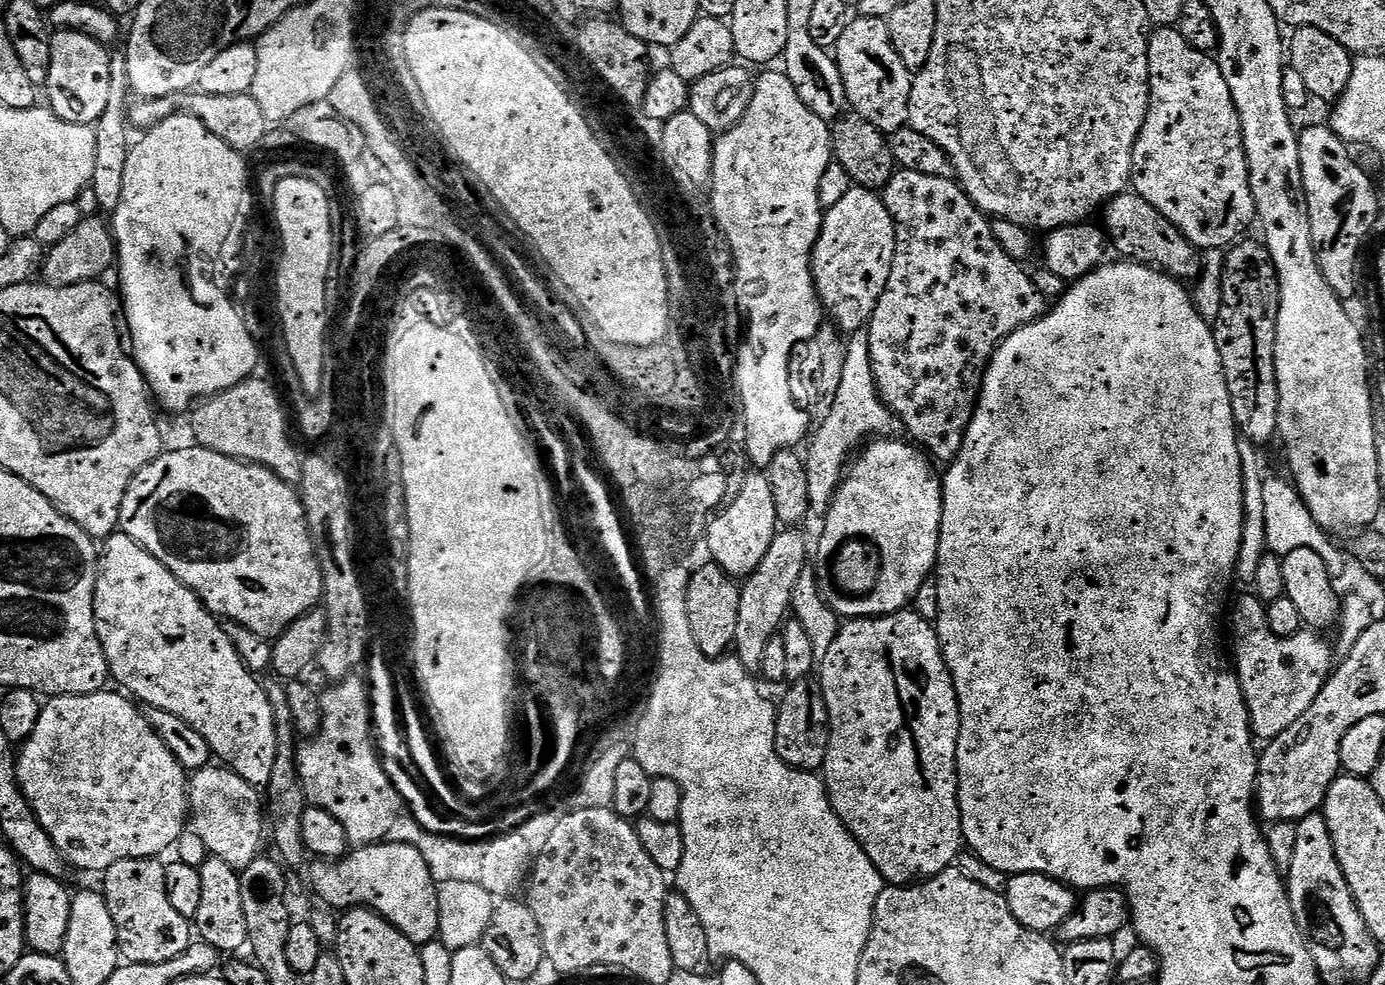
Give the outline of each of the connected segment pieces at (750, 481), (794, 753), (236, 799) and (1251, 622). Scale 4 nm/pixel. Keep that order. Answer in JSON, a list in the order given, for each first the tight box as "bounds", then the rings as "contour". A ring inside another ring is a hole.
[{"bounds":[706,475,778,578],"contour":[[[767,475],[748,476],[743,478],[738,491],[731,497],[730,503],[723,509],[721,516],[711,517],[710,523],[706,528],[706,541],[708,548],[712,551],[710,556],[711,563],[717,564],[724,573],[733,578],[746,578],[754,570],[758,570],[758,562],[766,558],[766,550],[770,550],[770,542],[774,542],[778,531],[778,523],[775,514],[773,495],[770,490],[770,482]]]},{"bounds":[776,682,828,773],"contour":[[[796,682],[778,700],[776,709],[776,749],[778,758],[799,772],[819,773],[828,753],[828,711],[819,683]],[[812,683],[812,684],[808,684]]]},{"bounds":[189,764,264,870],"contour":[[[211,764],[193,773],[189,779],[189,811],[193,831],[206,843],[209,855],[213,859],[226,862],[232,868],[243,870],[261,853],[262,824],[264,828],[264,802],[259,789],[246,782],[232,769],[218,764]]]},{"bounds":[1230,595,1334,742],"contour":[[[1257,595],[1242,597],[1234,608],[1230,620],[1232,626],[1232,648],[1234,650],[1234,667],[1236,676],[1240,680],[1240,689],[1248,707],[1248,717],[1252,723],[1252,734],[1257,741],[1267,742],[1278,738],[1282,730],[1290,730],[1306,710],[1310,710],[1310,702],[1318,698],[1322,686],[1328,681],[1334,667],[1332,648],[1323,640],[1323,635],[1312,630],[1301,630],[1290,638],[1278,638],[1272,630],[1268,620],[1268,611],[1265,603]]]}]

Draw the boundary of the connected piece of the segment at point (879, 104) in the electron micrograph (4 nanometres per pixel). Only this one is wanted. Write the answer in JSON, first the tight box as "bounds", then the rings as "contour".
{"bounds":[834,16,914,134],"contour":[[[860,16],[846,26],[846,34],[838,38],[834,59],[840,67],[848,102],[853,113],[868,119],[885,134],[908,124],[910,90],[914,79],[892,45],[890,30],[883,19]]]}

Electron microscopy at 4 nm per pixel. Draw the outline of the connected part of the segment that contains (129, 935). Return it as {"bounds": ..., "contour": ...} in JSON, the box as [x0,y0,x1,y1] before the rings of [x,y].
{"bounds":[102,858,194,964],"contour":[[[126,858],[116,860],[102,874],[102,893],[118,930],[120,954],[130,964],[170,962],[194,943],[193,925],[174,910],[166,894],[166,867],[160,863],[156,858]]]}

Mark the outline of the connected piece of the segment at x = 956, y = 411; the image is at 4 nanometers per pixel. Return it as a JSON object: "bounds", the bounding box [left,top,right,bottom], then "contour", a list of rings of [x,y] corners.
{"bounds":[866,170,1050,462],"contour":[[[896,170],[888,184],[882,189],[882,195],[886,210],[890,210],[890,218],[896,227],[896,249],[894,250],[894,262],[890,266],[890,282],[886,282],[886,290],[882,290],[882,298],[878,298],[878,306],[874,310],[872,319],[866,325],[868,361],[872,367],[876,393],[880,395],[880,401],[891,410],[893,417],[899,423],[901,420],[908,427],[909,434],[913,436],[911,439],[921,449],[931,453],[937,461],[940,459],[944,460],[943,462],[951,462],[964,441],[964,431],[968,428],[972,411],[976,409],[976,398],[980,395],[980,382],[984,378],[984,369],[988,367],[988,361],[996,353],[996,347],[1007,336],[1014,334],[1014,330],[1027,324],[1033,324],[1038,317],[1048,311],[1050,304],[1034,286],[1031,275],[1027,271],[1023,272],[1020,269],[1023,267],[1014,258],[1010,258],[1010,254],[1006,254],[1006,250],[1002,250],[1002,246],[998,246],[992,233],[989,217],[977,208],[974,201],[964,193],[963,188],[955,179],[946,176],[930,178],[930,174],[914,174]]]}

